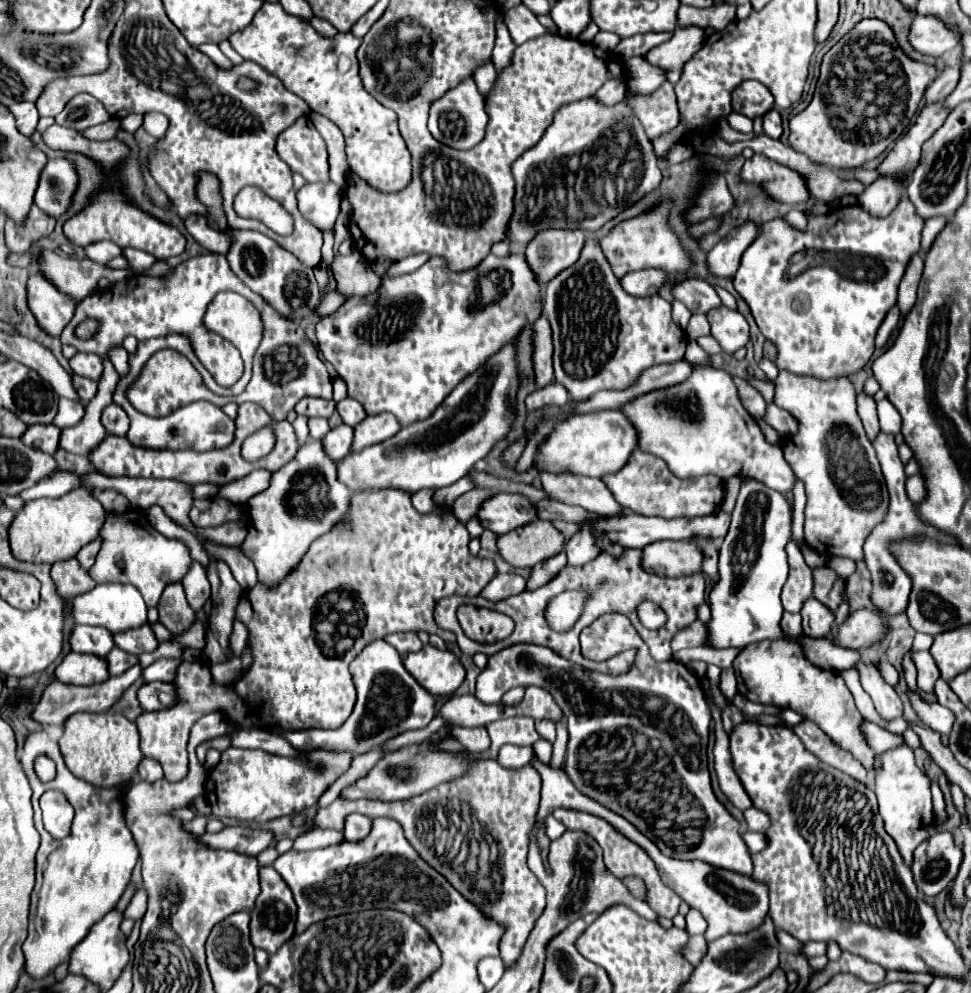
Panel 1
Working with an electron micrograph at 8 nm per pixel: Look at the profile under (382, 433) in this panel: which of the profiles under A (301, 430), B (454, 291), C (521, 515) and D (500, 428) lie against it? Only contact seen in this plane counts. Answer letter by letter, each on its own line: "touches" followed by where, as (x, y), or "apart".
A: apart
B: touches (389, 413)
C: apart
D: touches (376, 443)

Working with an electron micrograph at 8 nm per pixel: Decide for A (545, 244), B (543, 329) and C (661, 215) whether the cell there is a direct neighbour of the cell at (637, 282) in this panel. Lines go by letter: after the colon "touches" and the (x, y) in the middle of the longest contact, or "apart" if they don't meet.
A: apart
B: apart
C: touches (647, 268)

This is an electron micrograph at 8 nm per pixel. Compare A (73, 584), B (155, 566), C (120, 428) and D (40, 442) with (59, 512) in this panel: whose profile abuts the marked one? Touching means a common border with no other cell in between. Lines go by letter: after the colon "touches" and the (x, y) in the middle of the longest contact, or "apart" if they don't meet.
A: touches (63, 560)
B: touches (102, 525)
C: apart
D: apart

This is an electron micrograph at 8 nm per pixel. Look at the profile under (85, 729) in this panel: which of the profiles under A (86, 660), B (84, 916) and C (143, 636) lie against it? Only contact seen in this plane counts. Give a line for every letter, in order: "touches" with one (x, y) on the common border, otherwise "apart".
A: apart
B: touches (84, 779)
C: apart

